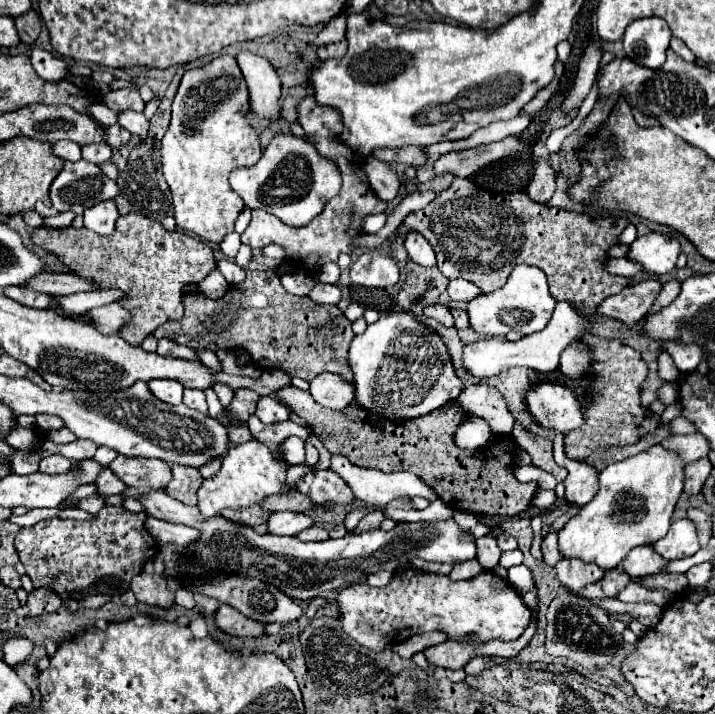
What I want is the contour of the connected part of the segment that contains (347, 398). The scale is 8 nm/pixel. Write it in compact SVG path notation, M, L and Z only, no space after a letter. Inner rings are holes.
M321 373L311 381L311 395L319 405L329 409L345 409L355 399L353 381L345 381L337 373Z

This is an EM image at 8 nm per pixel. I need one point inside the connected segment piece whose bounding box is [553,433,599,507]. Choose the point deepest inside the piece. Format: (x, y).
(582, 483)

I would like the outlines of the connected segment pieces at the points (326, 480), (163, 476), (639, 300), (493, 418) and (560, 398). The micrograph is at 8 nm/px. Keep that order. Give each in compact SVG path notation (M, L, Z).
M331 469L307 473L299 481L299 491L303 491L307 497L311 497L311 501L315 501L319 505L323 505L327 501L351 505L355 501L349 485L343 479L339 479L335 473L331 473Z
M119 455L111 463L111 471L119 477L125 485L137 487L141 491L149 489L163 489L171 481L169 463L161 459L147 459L147 457L127 457Z
M647 279L641 283L629 285L621 293L607 297L607 301L603 301L597 307L597 313L607 315L611 319L619 319L627 325L635 325L653 307L653 303L661 293L661 287L663 285L657 279Z
M471 385L457 397L457 403L465 413L485 419L493 433L511 433L515 419L493 385Z
M545 381L537 391L531 389L527 393L527 405L529 405L531 415L541 425L545 425L547 429L553 429L553 431L567 433L571 429L577 429L583 423L583 407L581 407L579 399L575 397L575 393L569 387L565 387L563 383L547 383Z

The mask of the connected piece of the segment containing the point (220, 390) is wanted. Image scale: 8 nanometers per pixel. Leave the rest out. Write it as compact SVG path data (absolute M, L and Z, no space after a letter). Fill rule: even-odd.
M217 383L215 387L215 393L217 393L217 397L219 397L219 401L227 407L229 403L231 403L231 399L235 397L235 389L231 389L229 385L225 385L225 383Z

